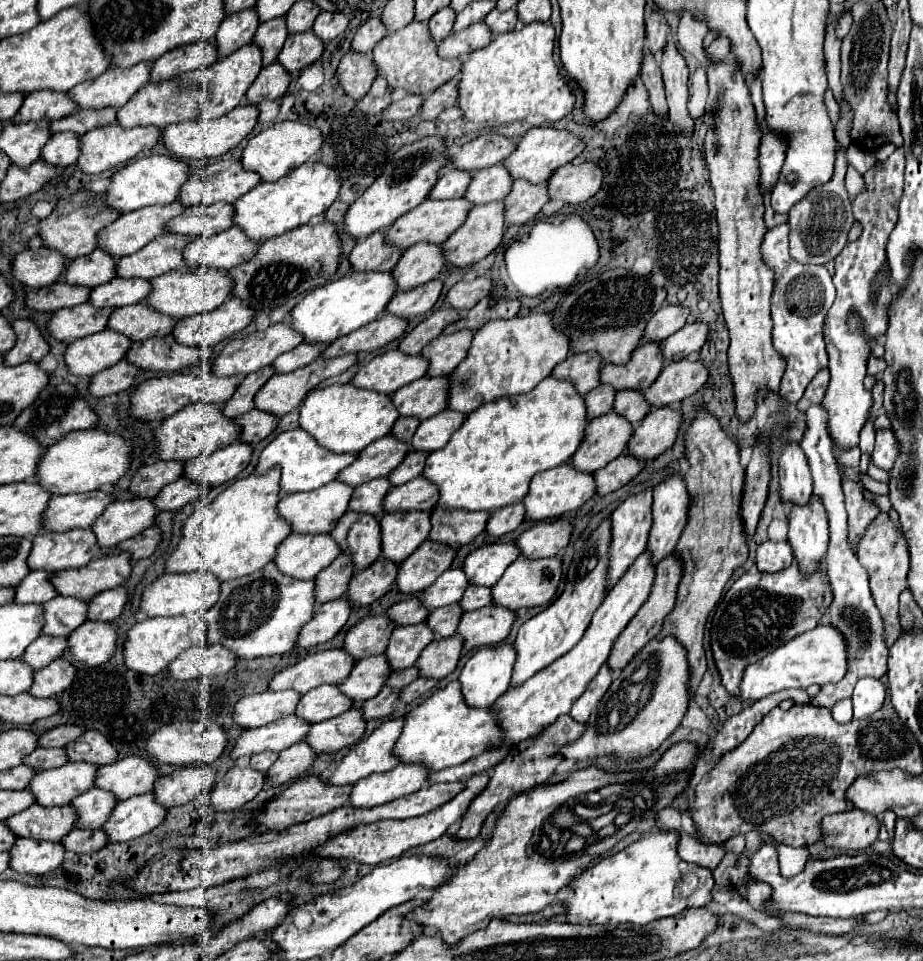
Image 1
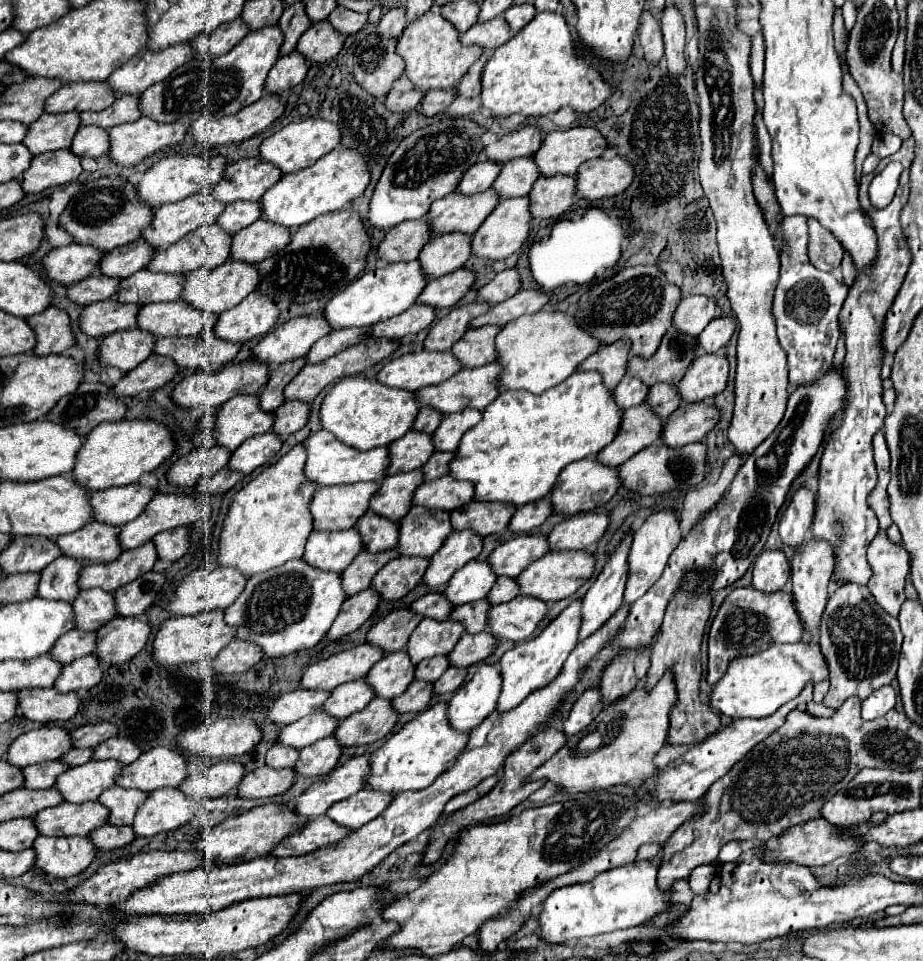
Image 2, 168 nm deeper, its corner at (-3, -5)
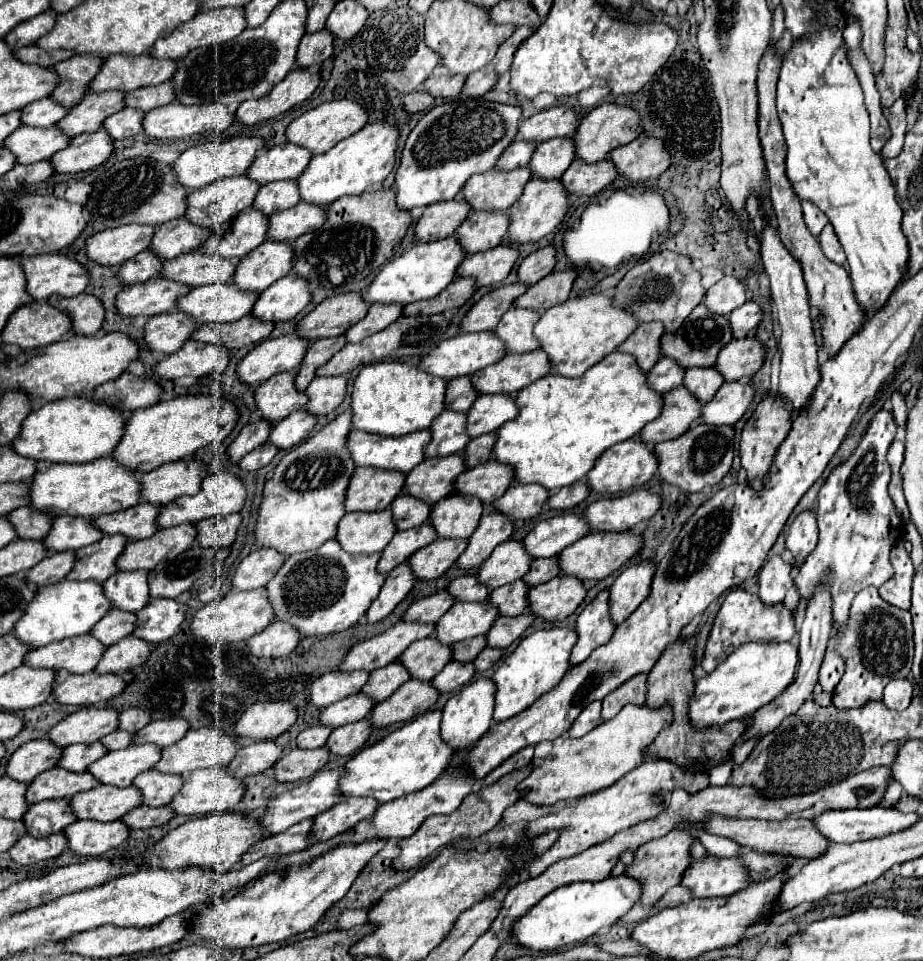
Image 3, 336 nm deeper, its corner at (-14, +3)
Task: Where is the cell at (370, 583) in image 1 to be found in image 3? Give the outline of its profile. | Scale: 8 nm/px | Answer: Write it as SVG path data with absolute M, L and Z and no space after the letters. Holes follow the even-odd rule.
M437 539L435 543L419 549L411 559L417 579L437 579L441 577L467 549L467 539Z

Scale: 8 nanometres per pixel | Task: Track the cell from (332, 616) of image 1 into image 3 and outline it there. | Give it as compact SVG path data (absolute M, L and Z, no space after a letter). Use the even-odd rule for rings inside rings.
M409 563L395 567L395 571L391 571L387 575L387 581L381 587L379 597L369 607L369 611L365 615L367 623L377 623L377 621L385 619L407 597L407 593L413 589L415 581L417 581L417 577Z

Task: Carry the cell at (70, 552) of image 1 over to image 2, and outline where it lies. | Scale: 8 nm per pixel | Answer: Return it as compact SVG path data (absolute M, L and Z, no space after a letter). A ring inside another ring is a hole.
M88 523L74 533L60 535L56 545L66 557L86 563L108 563L122 553L116 539L118 531L118 527L108 527L104 523Z

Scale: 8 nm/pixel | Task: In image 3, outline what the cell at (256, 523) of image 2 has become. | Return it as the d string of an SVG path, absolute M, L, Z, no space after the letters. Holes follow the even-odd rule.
M347 409L327 423L319 433L293 447L275 467L273 479L265 485L257 523L257 545L273 547L283 555L311 551L335 537L337 523L345 511L345 491L355 471L355 461L347 451L353 413Z

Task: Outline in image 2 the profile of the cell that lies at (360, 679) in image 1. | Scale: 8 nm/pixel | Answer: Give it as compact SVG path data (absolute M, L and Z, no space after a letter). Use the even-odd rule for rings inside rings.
M406 651L384 655L364 677L364 681L374 689L376 697L394 699L402 695L412 683L414 665L408 659Z

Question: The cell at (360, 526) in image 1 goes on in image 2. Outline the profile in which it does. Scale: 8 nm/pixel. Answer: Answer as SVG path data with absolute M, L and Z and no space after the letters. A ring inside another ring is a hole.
M366 511L358 519L356 531L360 533L360 539L364 541L364 547L370 553L384 553L384 551L396 547L398 523L392 523L392 521L380 517L372 511Z

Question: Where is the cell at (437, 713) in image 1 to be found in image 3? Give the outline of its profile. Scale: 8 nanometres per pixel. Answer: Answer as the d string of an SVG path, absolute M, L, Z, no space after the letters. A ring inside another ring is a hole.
M429 711L389 733L381 741L361 749L345 763L345 773L339 779L339 795L373 797L379 805L383 805L431 785L445 771L453 755L453 751L449 751L449 747L445 747L439 739L439 723L441 711Z

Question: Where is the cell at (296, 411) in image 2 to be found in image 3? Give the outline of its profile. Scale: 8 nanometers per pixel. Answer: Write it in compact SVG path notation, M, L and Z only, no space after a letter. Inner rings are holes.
M333 375L333 377L315 377L311 387L307 387L309 403L307 411L313 415L327 415L341 405L347 395L347 377L349 375Z

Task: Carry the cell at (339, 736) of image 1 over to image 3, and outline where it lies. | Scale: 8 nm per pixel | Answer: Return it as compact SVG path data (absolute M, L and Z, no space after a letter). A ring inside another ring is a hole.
M409 679L389 699L377 703L369 719L377 729L389 727L399 721L409 721L417 715L427 713L437 703L439 695L441 693L433 687L431 681Z

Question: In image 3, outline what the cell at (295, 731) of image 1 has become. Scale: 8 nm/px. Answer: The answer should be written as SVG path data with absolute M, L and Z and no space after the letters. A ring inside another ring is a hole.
M357 693L357 695L351 695L347 699L341 699L329 707L325 707L321 711L321 717L319 717L319 723L327 723L329 727L339 727L339 725L347 725L347 723L355 723L355 721L361 721L365 719L373 707L377 703L365 695L365 693Z

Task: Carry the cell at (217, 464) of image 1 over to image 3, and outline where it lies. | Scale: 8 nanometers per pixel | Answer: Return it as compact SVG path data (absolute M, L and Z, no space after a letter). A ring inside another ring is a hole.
M295 411L277 425L273 425L269 441L273 441L281 451L285 451L305 441L313 431L313 427L315 427L315 415L311 415L309 411Z

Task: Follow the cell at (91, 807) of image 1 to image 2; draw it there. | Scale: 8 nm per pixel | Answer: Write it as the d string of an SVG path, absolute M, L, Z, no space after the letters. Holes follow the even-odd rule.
M110 787L104 791L104 795L98 797L98 801L110 811L108 823L110 825L132 825L132 819L136 815L136 807L146 799L148 793L136 791L136 789L122 789L122 787Z

